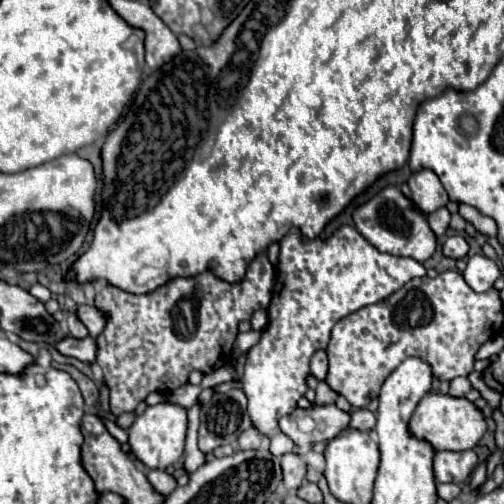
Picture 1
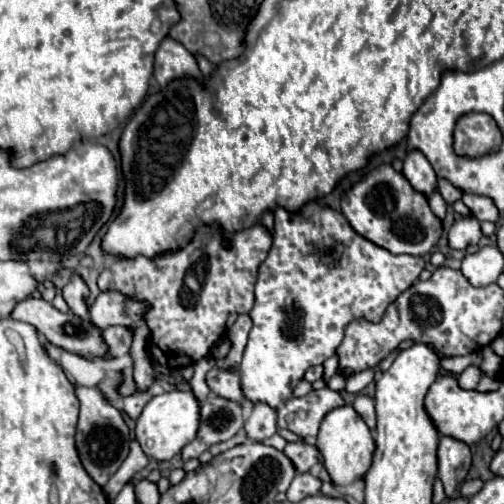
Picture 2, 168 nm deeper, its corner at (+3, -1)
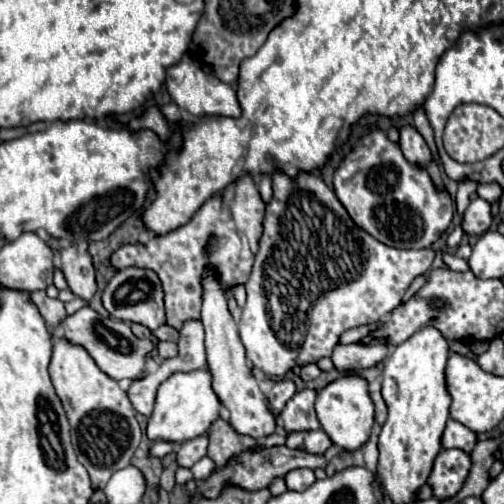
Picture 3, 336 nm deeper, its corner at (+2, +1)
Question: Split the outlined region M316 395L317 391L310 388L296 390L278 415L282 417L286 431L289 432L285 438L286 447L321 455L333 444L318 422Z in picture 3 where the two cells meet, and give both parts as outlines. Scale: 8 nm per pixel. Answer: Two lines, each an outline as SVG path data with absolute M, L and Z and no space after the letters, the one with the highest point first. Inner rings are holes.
M303 388L296 390L294 396L282 408L280 417L283 419L286 431L289 433L320 429L315 400L317 391Z
M324 429L292 432L285 438L285 446L316 455L324 454L331 447L332 440Z

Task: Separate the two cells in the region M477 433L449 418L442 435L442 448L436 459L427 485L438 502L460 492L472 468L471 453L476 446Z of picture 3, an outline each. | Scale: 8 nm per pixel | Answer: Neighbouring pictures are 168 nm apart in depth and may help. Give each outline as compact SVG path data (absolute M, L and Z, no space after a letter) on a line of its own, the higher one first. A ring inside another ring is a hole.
M448 419L442 435L442 448L462 449L462 452L471 454L476 446L476 440L477 433L455 419Z
M441 449L427 479L433 498L441 502L460 492L472 464L471 454L462 449Z

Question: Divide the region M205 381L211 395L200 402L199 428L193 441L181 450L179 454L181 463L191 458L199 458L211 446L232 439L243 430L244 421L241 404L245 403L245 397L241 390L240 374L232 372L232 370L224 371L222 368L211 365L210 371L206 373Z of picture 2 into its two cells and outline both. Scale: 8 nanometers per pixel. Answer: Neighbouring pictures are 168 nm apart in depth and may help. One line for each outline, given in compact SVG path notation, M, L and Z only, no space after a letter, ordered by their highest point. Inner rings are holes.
M211 365L210 371L206 373L205 381L211 394L231 399L239 404L245 403L238 372L224 371L222 368Z
M214 394L200 402L199 428L193 441L181 450L181 463L191 458L199 458L211 446L241 433L244 425L241 406L231 399Z

